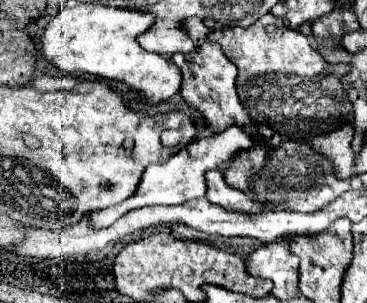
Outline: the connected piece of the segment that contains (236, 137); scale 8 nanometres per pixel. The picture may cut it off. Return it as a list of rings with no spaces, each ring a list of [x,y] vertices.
[[[230,126],[220,134],[210,134],[210,136],[200,136],[194,142],[190,142],[188,146],[184,146],[180,152],[176,152],[166,164],[150,164],[142,178],[140,184],[134,192],[134,196],[130,196],[128,200],[110,206],[110,208],[102,208],[102,210],[92,210],[86,216],[90,218],[90,226],[94,230],[102,230],[108,228],[114,220],[118,220],[120,216],[124,216],[126,212],[134,210],[134,208],[142,208],[142,206],[150,206],[150,204],[164,204],[164,206],[174,206],[174,204],[182,204],[188,202],[192,198],[202,198],[206,194],[206,180],[204,180],[204,172],[214,170],[214,168],[222,168],[230,162],[230,158],[240,150],[240,148],[250,148],[252,140],[248,140],[248,134],[238,128],[238,126]]]

